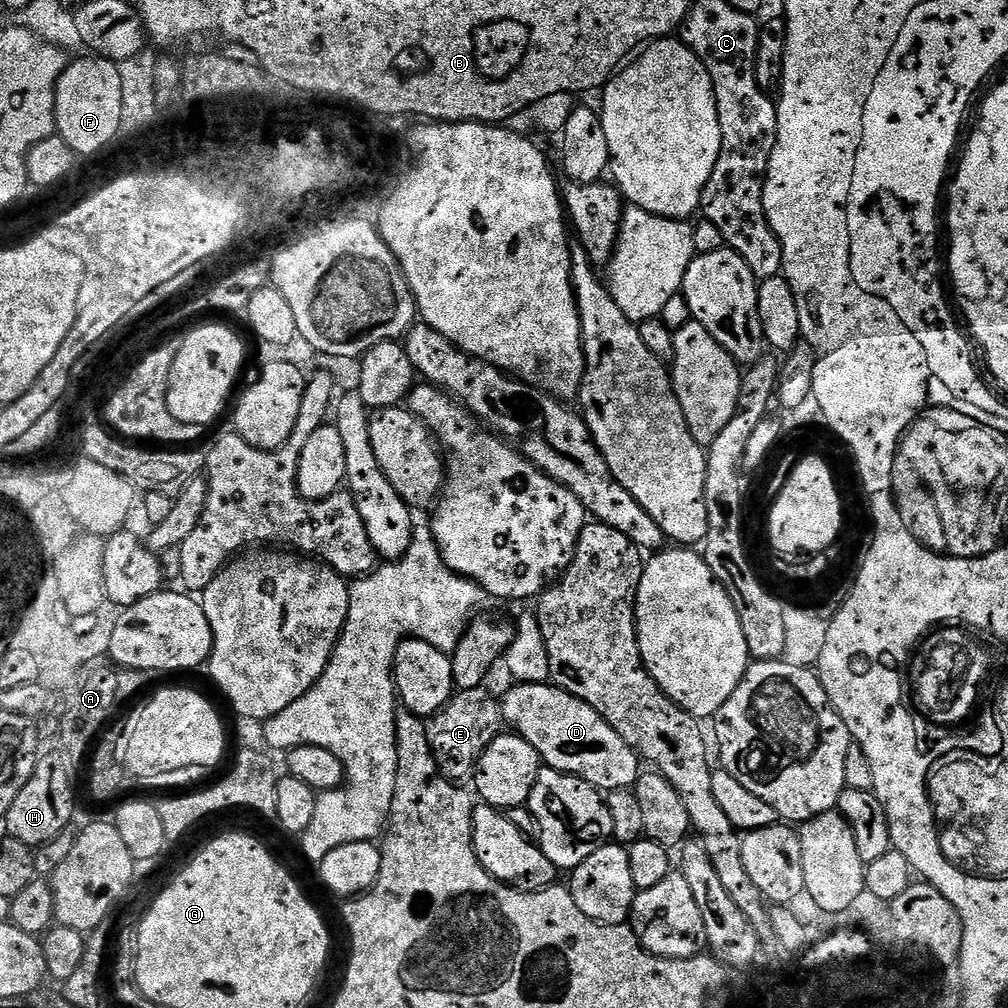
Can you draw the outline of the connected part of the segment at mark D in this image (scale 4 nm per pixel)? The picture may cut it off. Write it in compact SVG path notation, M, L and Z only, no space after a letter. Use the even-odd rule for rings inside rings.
M551 682L513 683L511 687L499 701L503 723L512 727L509 729L515 735L530 742L547 767L577 776L604 794L635 785L642 775L642 761L598 710Z

